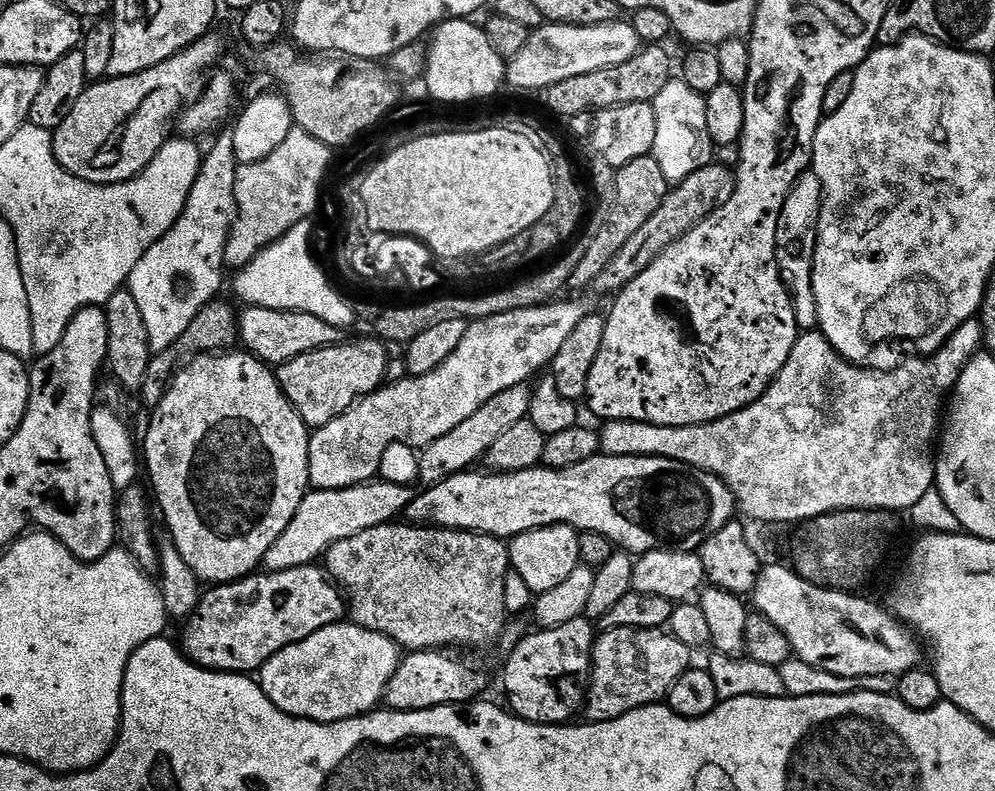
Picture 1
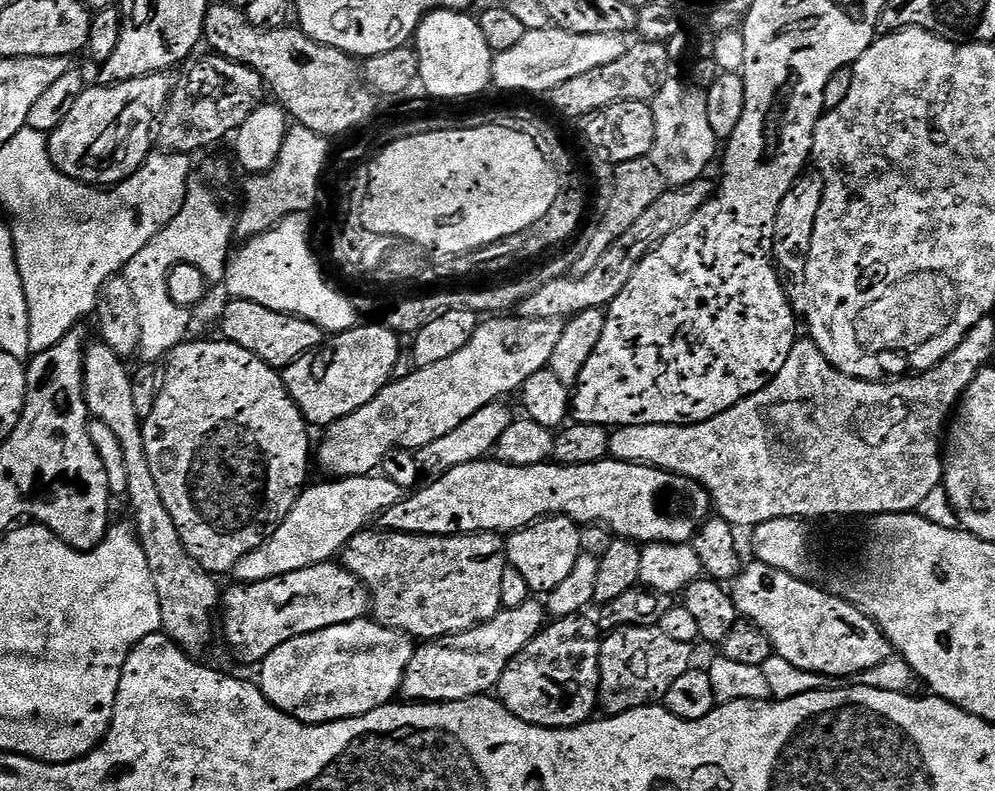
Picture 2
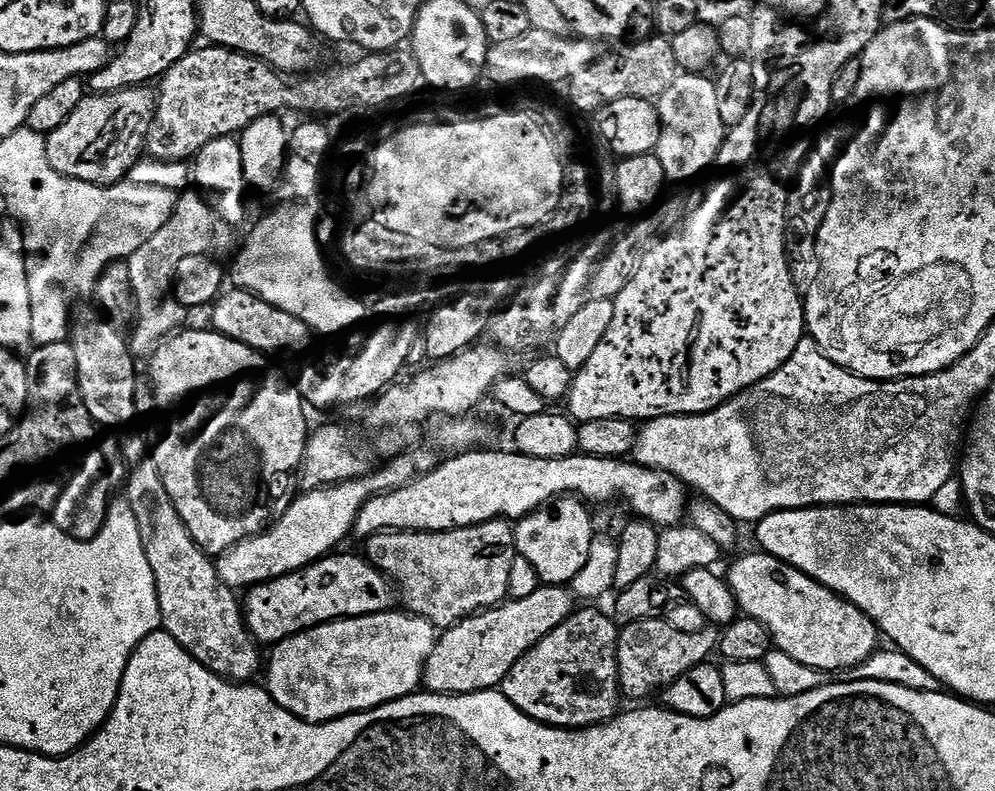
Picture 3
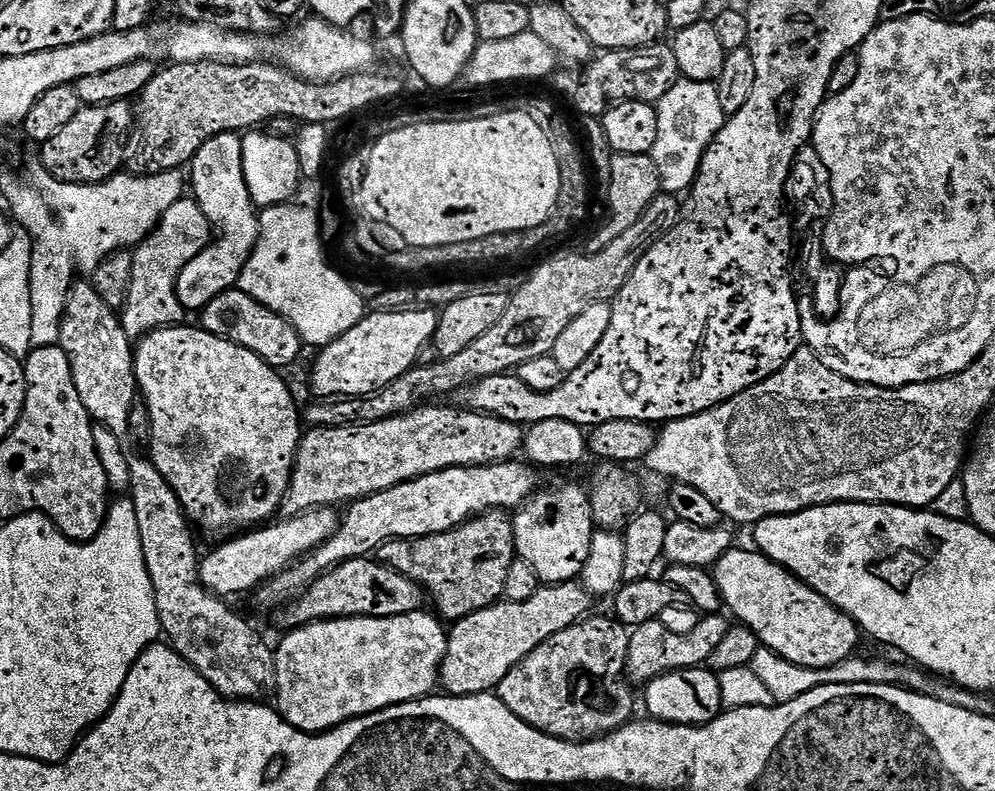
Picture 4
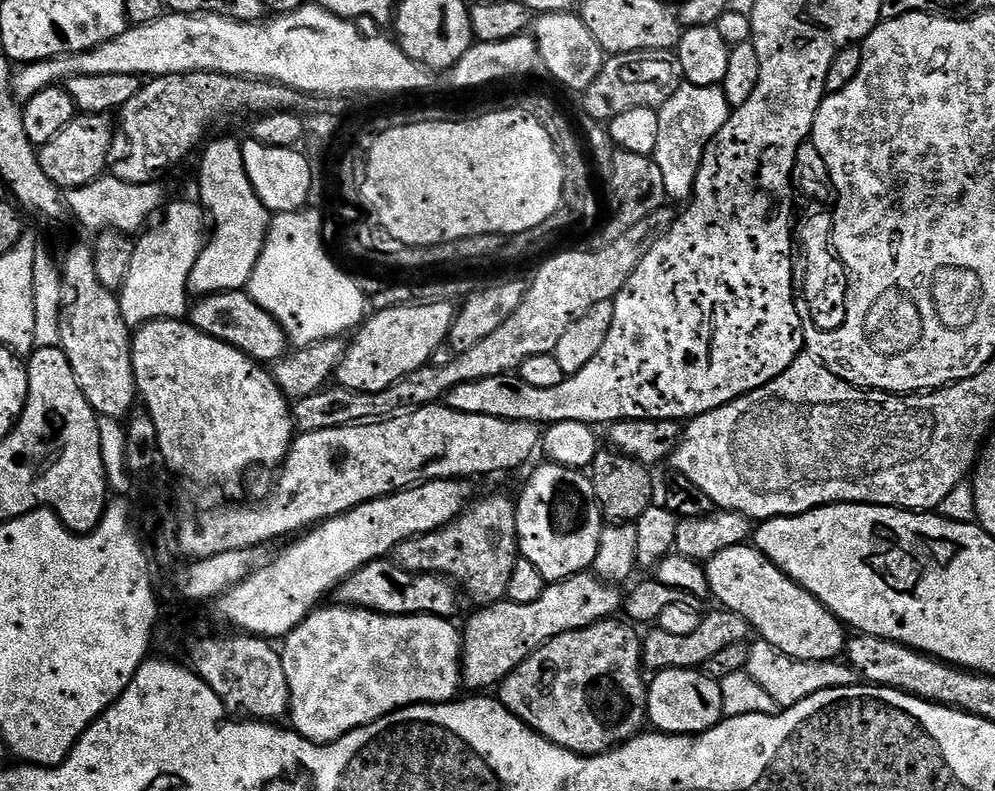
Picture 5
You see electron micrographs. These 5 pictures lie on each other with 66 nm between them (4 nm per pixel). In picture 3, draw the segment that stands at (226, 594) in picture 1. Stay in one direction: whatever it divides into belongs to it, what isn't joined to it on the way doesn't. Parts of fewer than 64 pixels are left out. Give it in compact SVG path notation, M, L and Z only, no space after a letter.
M329 554L301 572L279 576L265 584L247 589L242 600L242 619L246 632L257 645L275 646L319 624L349 620L355 616L373 616L393 607L388 597L390 584L381 573L356 556Z

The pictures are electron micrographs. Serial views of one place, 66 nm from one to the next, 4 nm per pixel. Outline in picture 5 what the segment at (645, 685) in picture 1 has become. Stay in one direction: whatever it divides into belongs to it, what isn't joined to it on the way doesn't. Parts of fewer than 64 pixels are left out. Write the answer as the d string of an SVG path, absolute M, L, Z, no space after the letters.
M727 610L715 611L689 632L667 632L664 628L658 628L660 626L653 627L653 632L649 636L645 635L640 645L643 667L653 673L665 671L667 668L700 670L714 654L721 653L726 646L742 644L749 639L747 636L750 636L750 629L742 614L734 614Z

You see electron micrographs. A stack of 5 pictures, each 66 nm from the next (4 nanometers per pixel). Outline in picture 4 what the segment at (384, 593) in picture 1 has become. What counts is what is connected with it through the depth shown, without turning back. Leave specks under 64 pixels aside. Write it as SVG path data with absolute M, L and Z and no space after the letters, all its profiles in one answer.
M493 510L483 516L473 516L449 532L413 540L388 540L378 550L378 559L419 584L431 603L432 600L436 603L435 611L445 621L455 622L497 603L505 595L512 560L517 559L512 516L504 510Z

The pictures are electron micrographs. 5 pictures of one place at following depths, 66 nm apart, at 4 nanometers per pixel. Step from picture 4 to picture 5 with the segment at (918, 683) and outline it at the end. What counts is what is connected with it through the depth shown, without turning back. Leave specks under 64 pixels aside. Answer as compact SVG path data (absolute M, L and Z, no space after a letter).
M757 639L755 643L756 645L753 643L748 649L746 671L762 686L762 690L766 690L767 694L774 698L774 702L779 704L781 709L810 698L810 694L818 694L831 688L848 688L851 684L857 683L858 674L847 663L836 660L822 662L795 660L762 639Z

